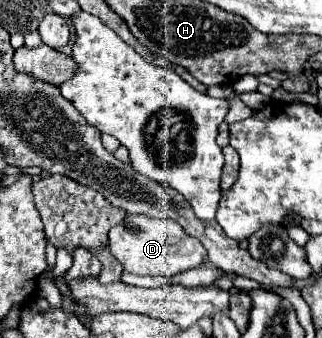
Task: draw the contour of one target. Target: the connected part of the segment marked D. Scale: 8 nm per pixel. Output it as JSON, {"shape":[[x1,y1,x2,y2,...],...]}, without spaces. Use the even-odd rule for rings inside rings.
{"shape":[[128,214,120,224,110,230,110,252,130,274,140,276,174,276,206,262,206,250,196,240,190,238,182,226,174,220,154,220,142,214]]}

